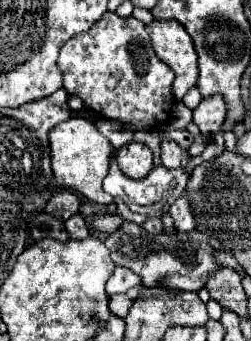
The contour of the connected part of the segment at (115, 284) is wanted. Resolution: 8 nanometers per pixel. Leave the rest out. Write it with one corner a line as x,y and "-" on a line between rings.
116,267
112,277
106,283
106,293
108,295
118,295
118,293
126,293
132,287
140,287
142,279
138,279
138,275
134,275
130,269
126,267

